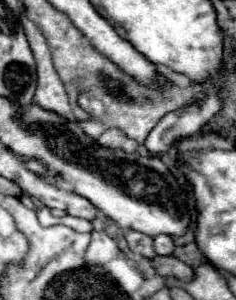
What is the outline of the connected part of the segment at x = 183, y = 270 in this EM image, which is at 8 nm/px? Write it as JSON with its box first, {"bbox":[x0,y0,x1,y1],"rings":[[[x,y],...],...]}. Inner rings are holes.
{"bbox":[152,256,196,282],"rings":[[[156,256],[156,258],[152,260],[152,264],[154,264],[154,268],[156,268],[156,272],[158,272],[160,276],[176,278],[176,280],[180,280],[180,282],[192,282],[194,276],[196,276],[194,270],[192,270],[192,266],[184,264],[182,260],[178,260],[178,258],[174,258],[174,256]]]}

